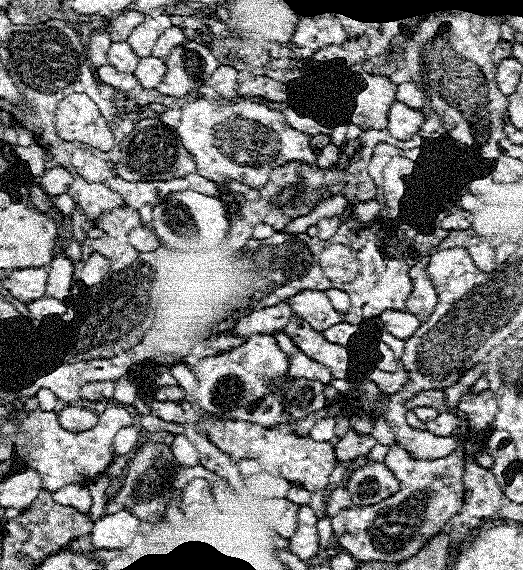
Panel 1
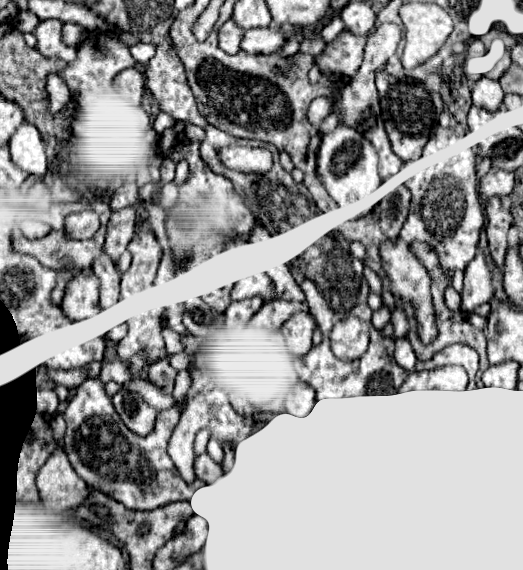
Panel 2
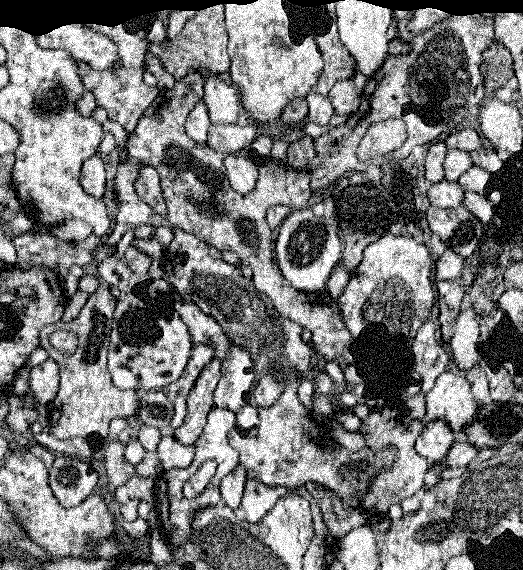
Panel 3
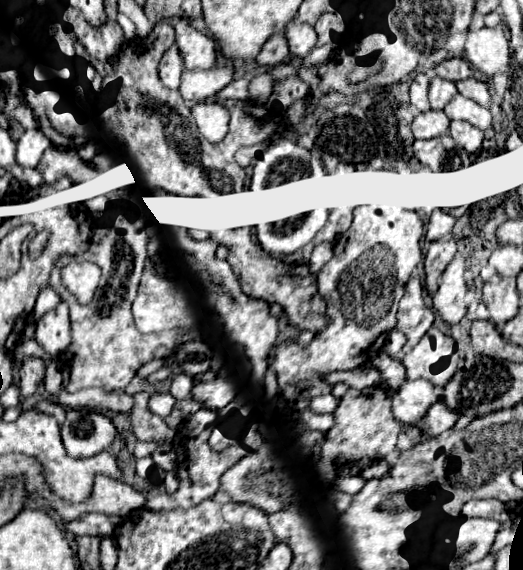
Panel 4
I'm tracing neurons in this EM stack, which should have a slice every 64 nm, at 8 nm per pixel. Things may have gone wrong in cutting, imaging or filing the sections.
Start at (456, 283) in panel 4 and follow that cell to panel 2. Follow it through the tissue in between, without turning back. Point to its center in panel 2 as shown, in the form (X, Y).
(515, 283)

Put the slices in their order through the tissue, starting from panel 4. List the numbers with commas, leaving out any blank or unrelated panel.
4, 3, 1, 2

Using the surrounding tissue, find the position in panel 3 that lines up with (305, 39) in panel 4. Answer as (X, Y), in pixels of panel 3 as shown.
(322, 106)

